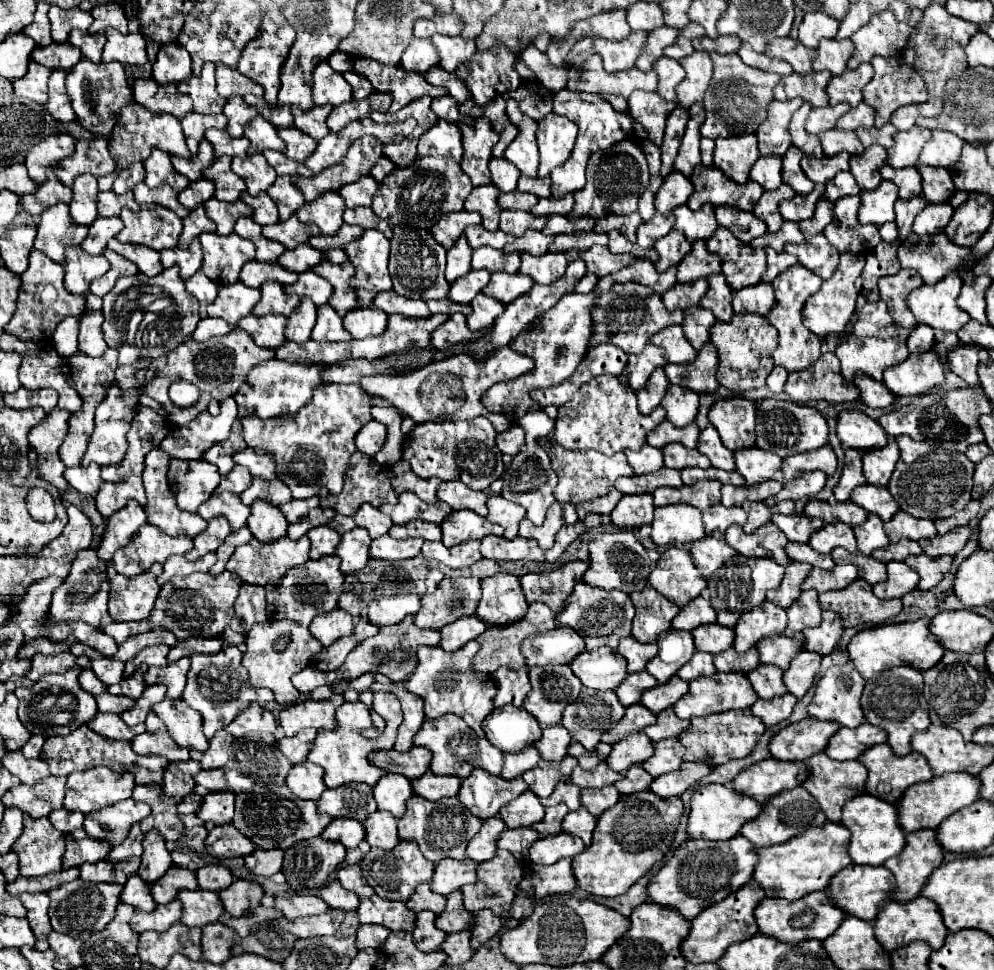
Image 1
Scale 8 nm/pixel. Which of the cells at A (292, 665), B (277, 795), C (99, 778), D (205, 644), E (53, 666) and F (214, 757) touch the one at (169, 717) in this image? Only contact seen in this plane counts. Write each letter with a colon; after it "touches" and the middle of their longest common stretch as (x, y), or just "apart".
A: apart
B: apart
C: apart
D: apart
E: apart
F: touches (206, 749)

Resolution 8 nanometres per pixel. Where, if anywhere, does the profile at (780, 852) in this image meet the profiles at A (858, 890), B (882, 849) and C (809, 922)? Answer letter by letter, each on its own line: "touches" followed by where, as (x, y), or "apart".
A: touches (836, 873)
B: touches (849, 840)
C: touches (795, 899)

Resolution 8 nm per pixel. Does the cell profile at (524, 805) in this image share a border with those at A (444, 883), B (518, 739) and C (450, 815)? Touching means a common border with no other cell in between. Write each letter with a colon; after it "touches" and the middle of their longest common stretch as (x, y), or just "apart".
A: apart
B: apart
C: apart

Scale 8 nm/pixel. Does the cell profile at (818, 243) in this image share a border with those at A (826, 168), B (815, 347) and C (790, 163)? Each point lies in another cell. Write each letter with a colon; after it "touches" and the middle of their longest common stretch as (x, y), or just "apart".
A: apart
B: touches (811, 270)
C: apart

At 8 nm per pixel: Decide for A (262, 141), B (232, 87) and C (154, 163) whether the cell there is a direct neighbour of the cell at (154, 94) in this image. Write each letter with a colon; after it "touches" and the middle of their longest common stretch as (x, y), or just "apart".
A: apart
B: apart
C: apart

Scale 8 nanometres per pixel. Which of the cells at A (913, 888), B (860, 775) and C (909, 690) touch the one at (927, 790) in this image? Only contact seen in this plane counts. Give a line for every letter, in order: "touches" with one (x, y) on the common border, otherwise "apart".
A: touches (922, 829)
B: apart
C: apart

